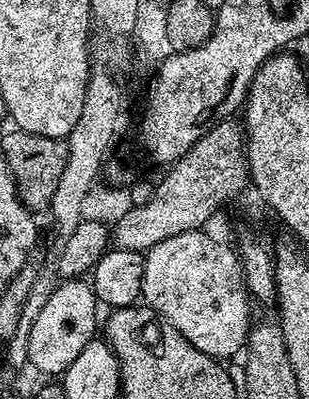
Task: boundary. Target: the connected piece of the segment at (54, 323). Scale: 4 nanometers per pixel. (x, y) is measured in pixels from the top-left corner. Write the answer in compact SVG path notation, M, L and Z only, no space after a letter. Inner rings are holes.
M78 278L60 281L33 322L27 344L27 362L35 365L43 374L63 375L69 364L81 356L85 344L96 337L95 321L99 318L99 310L101 303L90 281Z

